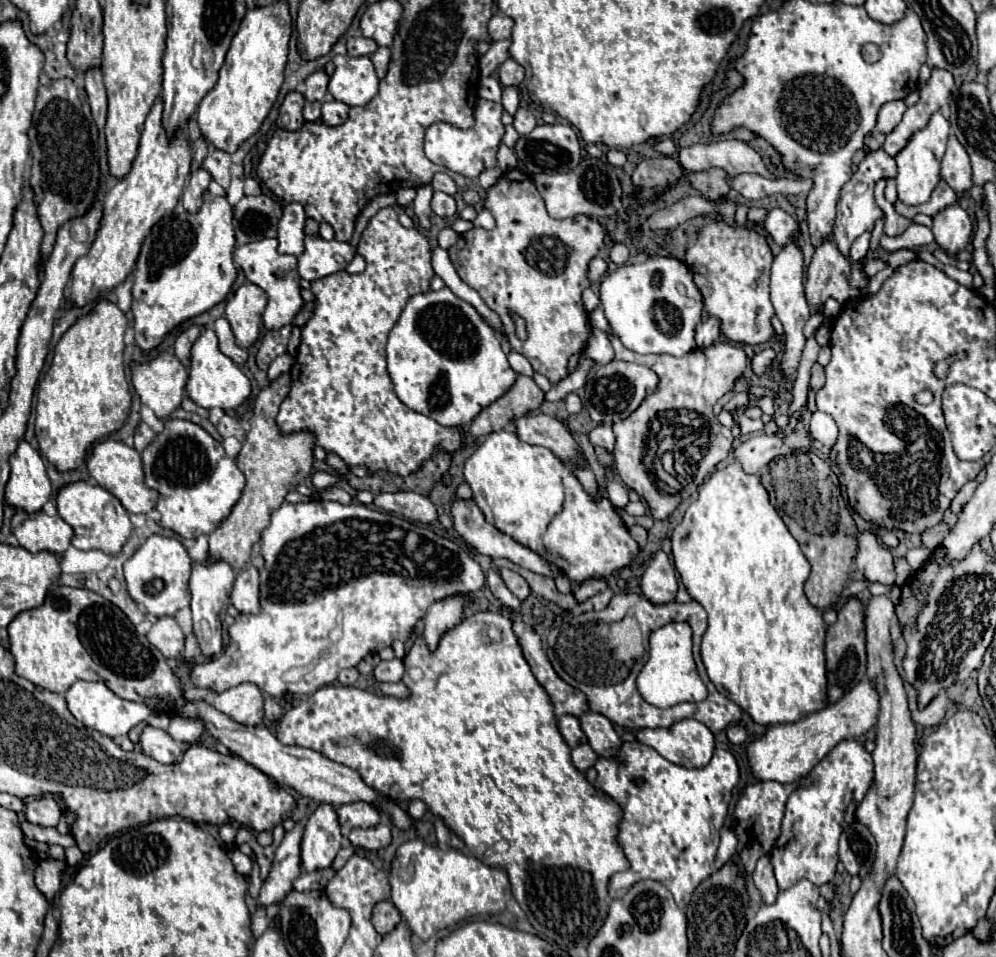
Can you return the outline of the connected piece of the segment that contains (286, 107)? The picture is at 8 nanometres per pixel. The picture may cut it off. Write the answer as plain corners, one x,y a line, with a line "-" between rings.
288,93
282,107
280,107
280,115
276,119
276,125
286,131
298,131
306,123
302,117
304,103
306,103
306,99
300,93

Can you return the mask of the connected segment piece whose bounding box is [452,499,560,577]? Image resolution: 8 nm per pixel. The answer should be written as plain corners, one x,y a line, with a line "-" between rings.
456,499
452,503
452,521
454,521
454,529
464,537
464,541
470,543
472,547
476,547
476,551
480,551
482,555
488,555
492,559
494,557
504,557
504,559
510,559
512,563
516,563
516,565
520,565
520,567
524,567
524,569
528,569
532,573
538,573
538,575
544,575
544,577
558,577
560,569
554,563
542,559
536,551
520,545
510,535
504,535
494,525
486,523
482,511
478,509
478,505
474,501
460,501
460,499

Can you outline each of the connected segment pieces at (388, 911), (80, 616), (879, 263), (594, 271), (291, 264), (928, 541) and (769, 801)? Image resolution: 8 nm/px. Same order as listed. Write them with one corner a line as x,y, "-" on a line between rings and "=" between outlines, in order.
380,901
376,907
374,907
374,913
372,913
372,923
374,923
374,929
380,933
380,935
386,935
390,933
398,923
400,923
400,913
398,909
390,903
390,901
=
66,585
52,587
40,607
22,611
14,617
14,621
8,625
8,637
10,653
16,661
16,673
32,681
34,685
54,691
58,695
64,695
78,679
102,681
122,699
142,701
146,705
162,705
166,701
174,701
174,697
182,693
180,681
168,667
162,653
152,643
140,641
130,619
114,603
88,589
76,589
=
870,259
866,265
864,265
864,273
866,273
866,279
870,281
878,271
882,271
886,267
886,261
882,259
=
594,257
592,261
590,261
590,281
596,281
602,273
606,273
606,269
608,269
608,263
602,259
602,257
=
262,239
248,245
240,245
234,251
234,261
242,267
246,279
258,287
262,287
268,295
268,305
262,315
266,329
282,329
284,325
292,323
300,307
304,305
300,295
300,277
296,271
296,257
294,255
280,255
276,239
=
938,524
934,528
925,530
921,536
922,544
930,550
935,550
953,528
954,526
=
760,781
756,785
750,785
744,795
738,799
736,809
734,809
734,817
736,817
736,835
740,837
740,845
738,845
738,863
742,865
742,869
746,869
748,873
754,871
754,865
758,861
758,857
762,857
762,853
768,853
774,845
774,841
780,835
780,823
784,817
784,805
788,795
796,789
796,783
792,785
782,785
776,781

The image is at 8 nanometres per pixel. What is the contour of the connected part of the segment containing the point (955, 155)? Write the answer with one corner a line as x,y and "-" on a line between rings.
950,135
948,137
948,149
942,159
942,179
958,193
970,191
972,183
972,167
970,167
970,157
966,149
960,145
960,141

